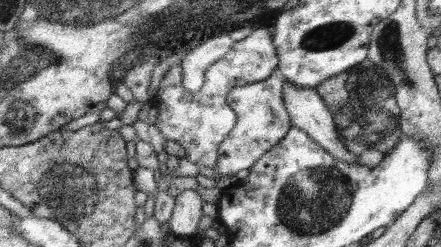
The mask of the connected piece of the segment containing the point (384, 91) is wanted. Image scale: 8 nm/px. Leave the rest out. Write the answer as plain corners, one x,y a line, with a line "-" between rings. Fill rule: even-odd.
367,58
346,72
330,77
315,90
326,101
342,140
355,155
359,156
368,148
379,147
385,156
394,148
402,135
397,126
400,109
394,97
395,85
376,63

